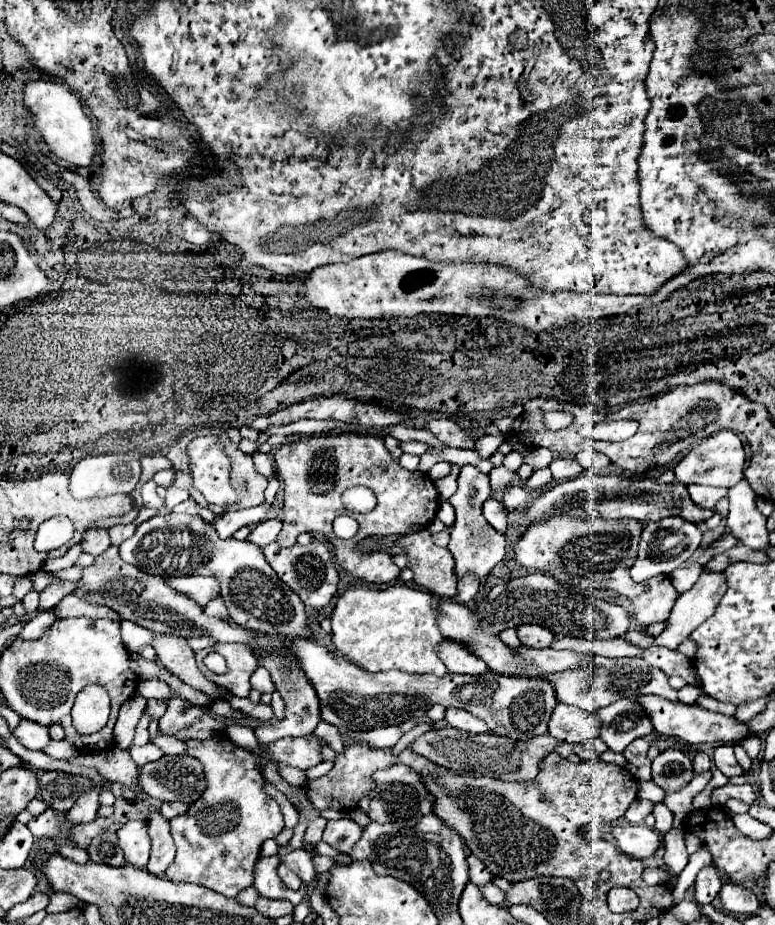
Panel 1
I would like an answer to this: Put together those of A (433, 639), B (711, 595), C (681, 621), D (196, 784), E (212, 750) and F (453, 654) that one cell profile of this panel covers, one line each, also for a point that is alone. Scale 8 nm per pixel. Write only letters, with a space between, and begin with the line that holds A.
A
B C
D
E
F

